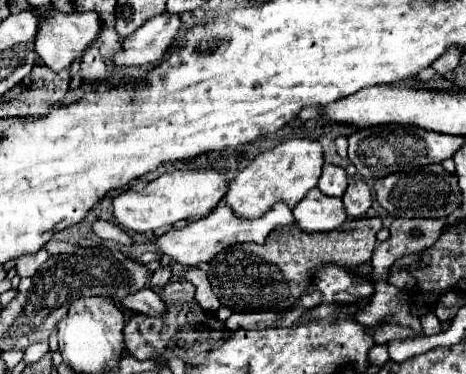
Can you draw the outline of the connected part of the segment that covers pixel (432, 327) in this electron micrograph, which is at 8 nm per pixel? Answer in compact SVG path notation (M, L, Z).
M429 312L429 314L421 316L419 320L421 320L423 332L425 332L427 336L431 336L431 334L437 334L437 332L441 332L441 322L439 322L439 318L437 318L437 316L433 314L433 312Z

